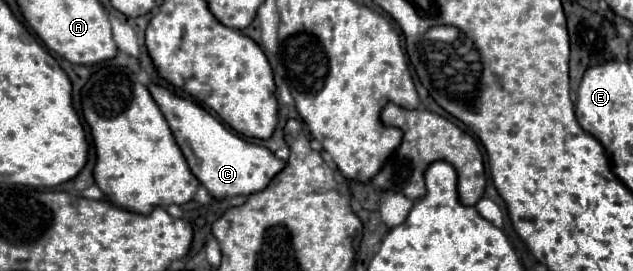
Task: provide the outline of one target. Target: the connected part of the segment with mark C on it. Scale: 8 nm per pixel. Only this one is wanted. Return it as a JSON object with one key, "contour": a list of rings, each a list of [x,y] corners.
{"contour":[[[149,86],[149,92],[153,94],[153,100],[161,108],[163,116],[167,118],[167,124],[169,124],[191,172],[197,176],[201,186],[205,190],[209,190],[209,194],[213,198],[223,200],[223,198],[231,198],[231,196],[239,196],[239,194],[249,196],[253,192],[259,192],[285,166],[285,162],[277,160],[273,156],[273,152],[269,152],[263,146],[243,140],[239,134],[231,132],[217,118],[213,118],[209,112],[205,112],[199,104],[179,98],[163,86]]]}

